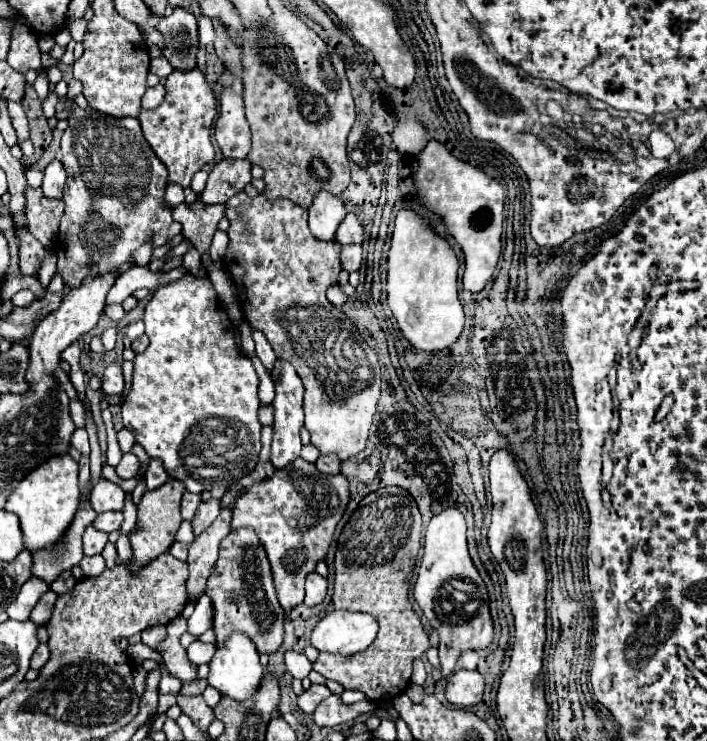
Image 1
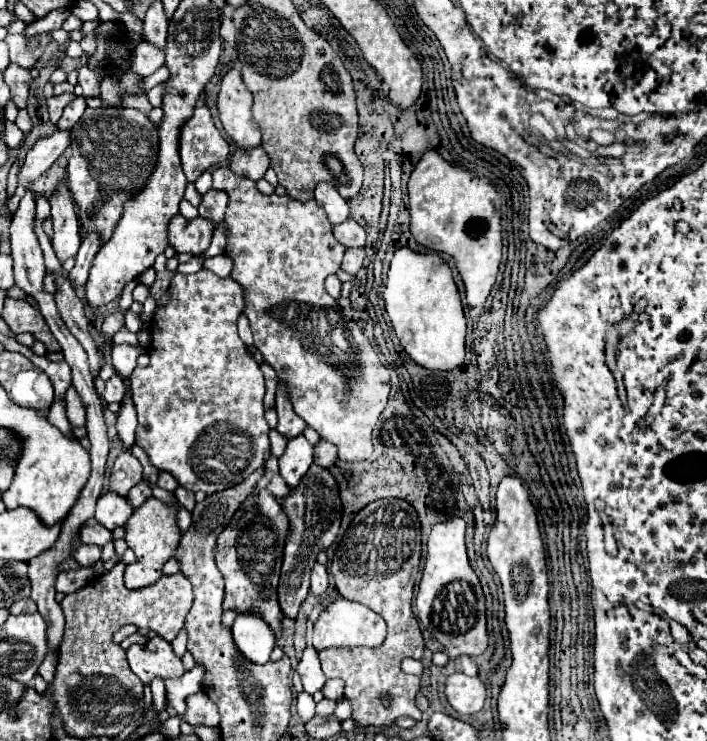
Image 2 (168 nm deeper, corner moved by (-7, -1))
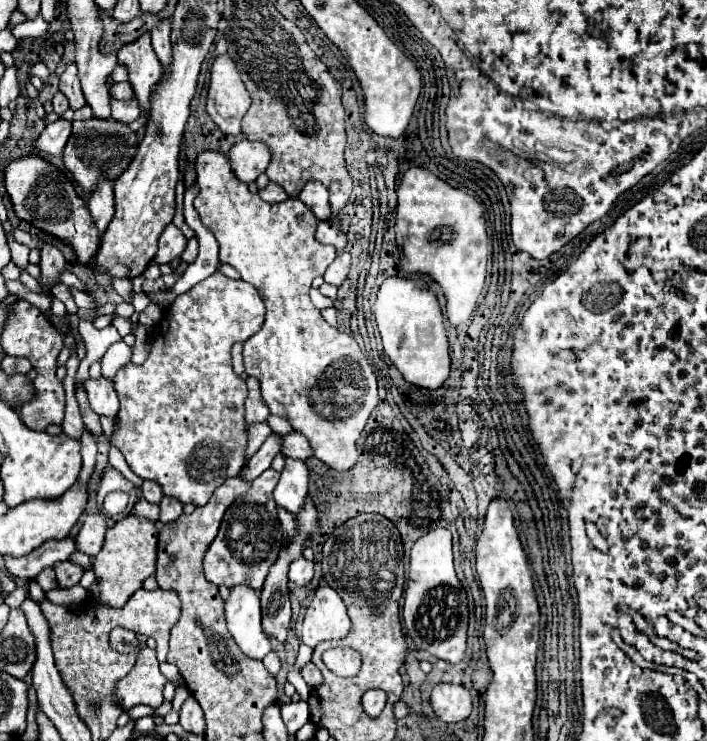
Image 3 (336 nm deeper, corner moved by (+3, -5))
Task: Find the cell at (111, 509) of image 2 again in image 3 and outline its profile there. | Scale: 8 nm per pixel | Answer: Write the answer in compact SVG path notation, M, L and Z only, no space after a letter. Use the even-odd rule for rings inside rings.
M102 513L86 515L86 521L84 521L84 525L76 537L78 551L88 553L90 557L96 557L96 553L102 549L106 529L108 529L108 521Z

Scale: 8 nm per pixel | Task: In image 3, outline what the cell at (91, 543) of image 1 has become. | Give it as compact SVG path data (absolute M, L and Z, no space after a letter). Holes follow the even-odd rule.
M60 561L60 563L56 563L54 571L56 571L60 587L72 587L80 581L84 567L80 567L78 563L72 563L72 561Z

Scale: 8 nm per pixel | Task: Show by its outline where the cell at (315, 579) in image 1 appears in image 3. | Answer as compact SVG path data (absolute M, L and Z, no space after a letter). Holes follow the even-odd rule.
M296 559L292 561L292 567L290 567L290 573L288 573L290 581L296 585L296 587L304 587L312 581L314 577L314 563L312 561L306 561L306 559Z

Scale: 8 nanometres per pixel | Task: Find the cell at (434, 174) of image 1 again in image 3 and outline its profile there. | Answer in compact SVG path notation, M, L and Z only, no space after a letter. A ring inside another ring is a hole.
M412 165L398 187L396 239L402 239L402 271L434 277L446 295L450 325L464 325L476 307L488 273L488 235L482 205L466 191L450 187L428 169Z

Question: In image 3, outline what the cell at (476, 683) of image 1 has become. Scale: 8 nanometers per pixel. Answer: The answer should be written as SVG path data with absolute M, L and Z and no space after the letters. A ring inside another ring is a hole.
M438 683L430 697L434 713L446 723L458 723L468 719L472 711L472 695L464 685Z

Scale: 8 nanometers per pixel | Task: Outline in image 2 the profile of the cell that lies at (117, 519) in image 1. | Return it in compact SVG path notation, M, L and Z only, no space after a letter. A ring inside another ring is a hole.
M94 517L82 525L82 531L78 531L78 535L80 535L80 541L86 545L100 545L102 547L104 543L112 541L112 531L104 529Z

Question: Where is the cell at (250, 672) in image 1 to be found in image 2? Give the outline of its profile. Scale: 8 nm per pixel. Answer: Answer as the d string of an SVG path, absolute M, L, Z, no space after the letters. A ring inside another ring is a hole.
M252 611L240 613L232 625L234 643L240 653L252 663L266 663L272 649L276 647L276 637L270 625Z

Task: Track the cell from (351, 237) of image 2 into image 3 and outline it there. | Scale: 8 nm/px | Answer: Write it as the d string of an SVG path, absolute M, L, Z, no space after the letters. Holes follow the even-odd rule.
M324 221L324 223L318 223L318 231L316 231L316 239L320 243L326 243L326 245L334 245L338 251L342 251L346 247L346 235L342 233L342 229L332 223L332 221Z

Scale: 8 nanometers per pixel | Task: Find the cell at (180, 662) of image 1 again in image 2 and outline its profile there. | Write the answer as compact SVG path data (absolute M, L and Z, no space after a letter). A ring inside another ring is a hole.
M152 637L146 647L132 645L126 655L130 669L140 677L144 685L150 685L154 677L176 679L184 675L182 661L174 655L170 643L162 637Z

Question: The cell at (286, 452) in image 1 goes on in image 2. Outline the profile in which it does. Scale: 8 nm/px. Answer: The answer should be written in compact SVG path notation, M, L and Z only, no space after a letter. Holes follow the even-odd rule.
M298 435L288 441L284 455L280 457L280 475L286 481L290 489L298 487L298 481L302 481L302 475L312 465L312 445L306 441L304 435Z

